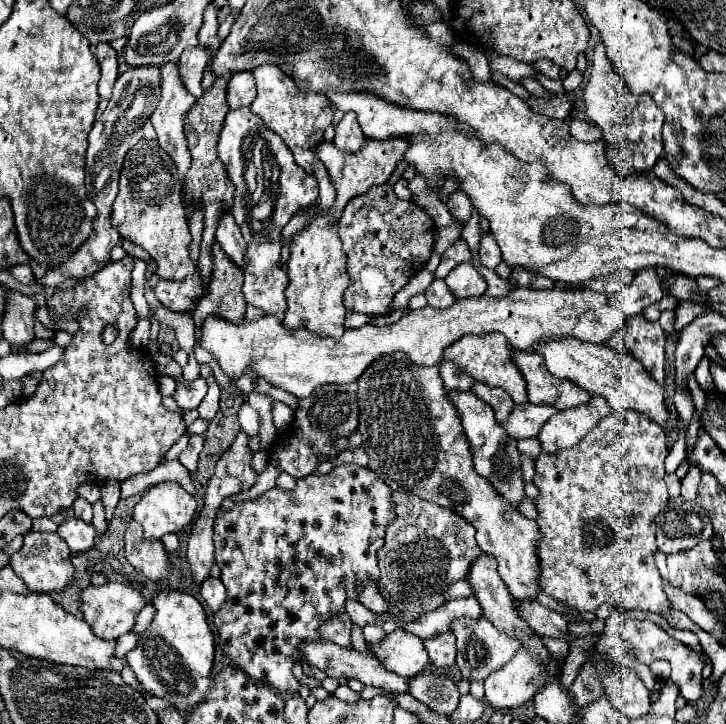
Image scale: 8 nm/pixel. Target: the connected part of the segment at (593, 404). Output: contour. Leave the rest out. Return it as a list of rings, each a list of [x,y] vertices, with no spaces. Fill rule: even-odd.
[[[590,395],[588,403],[552,415],[552,419],[542,427],[538,439],[546,453],[574,447],[610,411],[612,407],[606,403],[606,399]]]

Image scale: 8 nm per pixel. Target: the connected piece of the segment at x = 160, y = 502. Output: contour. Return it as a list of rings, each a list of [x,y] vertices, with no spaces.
[[[164,481],[158,485],[152,485],[148,493],[138,501],[134,507],[134,519],[142,525],[146,539],[162,539],[166,533],[180,533],[188,529],[198,513],[198,503],[196,499],[184,491],[184,487],[176,481]]]

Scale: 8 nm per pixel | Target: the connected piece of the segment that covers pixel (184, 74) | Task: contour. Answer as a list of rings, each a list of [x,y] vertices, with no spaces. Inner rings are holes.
[[[202,47],[186,49],[178,61],[182,85],[192,95],[202,95],[202,91],[204,91],[200,83],[202,83],[202,73],[204,73],[206,61],[208,61],[208,53]]]

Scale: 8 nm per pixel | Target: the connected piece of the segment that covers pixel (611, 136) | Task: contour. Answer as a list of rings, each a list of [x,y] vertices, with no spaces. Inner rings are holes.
[[[598,43],[592,57],[592,73],[584,87],[586,115],[602,129],[602,137],[608,143],[608,157],[620,175],[632,175],[638,171],[652,169],[664,151],[662,123],[664,115],[650,95],[634,97],[622,77],[616,73],[614,63],[606,55],[604,43]]]

